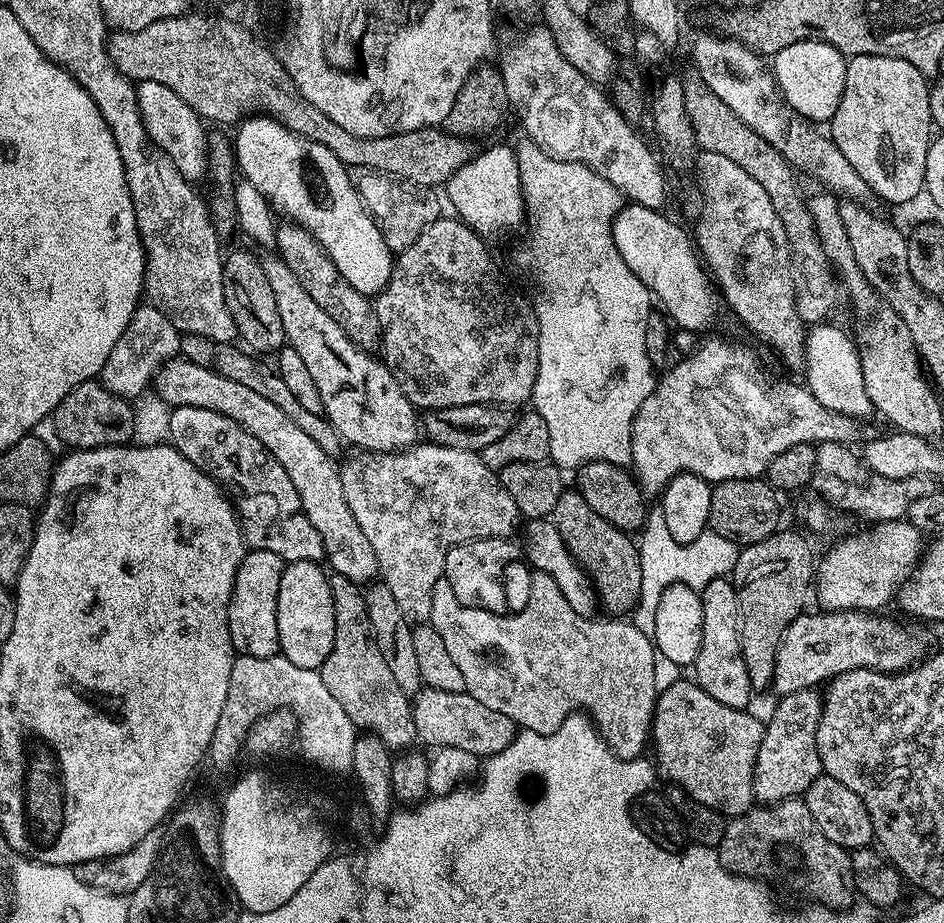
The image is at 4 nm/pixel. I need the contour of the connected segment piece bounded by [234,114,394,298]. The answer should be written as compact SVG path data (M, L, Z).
M267 114L247 117L236 130L237 163L248 179L245 181L257 188L280 216L284 215L281 217L310 230L362 295L372 298L383 292L392 277L394 253L384 241L376 219L364 207L346 165L326 146L302 138Z

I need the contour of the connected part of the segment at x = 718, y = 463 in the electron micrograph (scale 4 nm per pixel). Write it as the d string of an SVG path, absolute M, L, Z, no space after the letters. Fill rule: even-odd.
M712 336L709 340L701 339L696 345L696 349L687 353L660 381L656 384L656 389L652 393L644 396L642 406L632 423L632 463L634 475L643 491L651 494L663 493L669 480L673 480L682 472L692 472L696 476L701 476L709 482L719 482L721 480L750 480L760 478L765 475L770 466L770 462L790 446L795 444L823 444L825 440L833 440L839 444L848 444L852 436L853 417L846 414L838 414L832 409L822 406L818 398L803 383L800 384L772 384L767 388L768 380L764 377L764 372L760 369L760 360L744 344L739 344L736 340L723 340L720 336Z

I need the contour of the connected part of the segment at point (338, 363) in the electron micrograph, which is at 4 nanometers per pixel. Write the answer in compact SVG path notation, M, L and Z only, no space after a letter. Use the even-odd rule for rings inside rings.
M272 255L264 260L264 269L275 292L279 313L282 314L284 339L294 350L298 350L298 354L302 354L302 362L306 362L306 367L310 369L310 378L314 378L314 386L318 386L322 394L323 415L336 427L338 435L347 443L349 440L350 443L356 444L352 446L357 449L370 452L399 452L412 447L421 435L422 424L418 419L418 409L408 401L408 396L394 378L392 369L383 359L375 360L371 351L354 343L346 334L346 330L342 330L342 326L338 326L338 322L334 322L334 318L330 318L330 314L326 314L326 310L322 310L322 306L318 306L318 302L310 298L310 294L306 294L305 287L302 282L298 282L298 278L294 278L294 270L290 270L288 263L279 255Z

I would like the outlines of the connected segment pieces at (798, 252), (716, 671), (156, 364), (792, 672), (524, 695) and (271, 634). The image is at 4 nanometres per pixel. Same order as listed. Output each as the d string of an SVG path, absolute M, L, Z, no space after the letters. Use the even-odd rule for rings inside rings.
M691 75L683 77L684 101L697 145L705 152L726 154L730 162L738 162L738 166L742 166L742 170L746 170L750 178L756 179L764 187L789 236L797 310L805 322L827 321L831 317L828 315L839 306L840 296L842 300L842 285L832 262L826 258L826 250L822 250L814 218L808 209L805 189L800 189L800 184L796 181L797 169L789 164L782 153L774 150L774 146L770 146L770 142L766 142L762 134L756 134L726 102L722 102L722 98L713 94L699 75Z
M721 578L710 581L699 593L702 606L702 640L694 663L695 683L699 684L710 698L722 702L722 706L749 707L754 689L740 645L740 607L736 597L736 585L731 579Z
M151 302L141 303L136 309L130 326L118 338L118 346L110 350L110 358L106 358L106 366L102 373L102 383L115 396L123 396L125 400L135 401L135 396L140 396L144 391L149 391L150 385L155 381L156 373L170 360L181 355L180 329L162 314L160 309Z
M872 610L815 611L800 615L790 622L786 634L782 634L770 685L777 697L794 690L816 688L833 676L859 668L873 668L875 672L902 672L925 655L923 638L898 621L880 616L884 614Z
M533 571L531 575L532 581L528 584L528 601L525 602L524 609L517 616L487 612L486 610L478 610L477 608L460 604L454 594L454 589L450 587L450 582L446 579L440 579L434 586L432 619L430 623L434 626L434 630L438 630L438 634L442 634L442 642L446 645L446 651L449 652L450 658L454 658L454 663L458 665L458 671L462 673L462 679L466 681L464 691L470 693L474 698L478 698L478 702L490 706L490 710L498 710L498 714L506 714L506 718L510 718L516 724L517 729L526 732L537 732L543 736L558 730L558 726L562 726L562 722L567 716L583 710L587 715L591 716L592 723L596 725L600 733L600 739L607 742L608 749L614 755L623 760L641 759L645 755L644 747L649 747L650 744L652 715L656 712L656 698L658 695L658 689L654 682L654 658L658 653L653 645L653 637L642 634L642 630L638 630L636 624L624 618L596 620L597 618L579 616L570 606L570 602L566 602L566 598L562 596L562 590L558 588L558 582L554 582L554 578L550 578L550 574Z
M253 547L245 551L228 607L228 625L233 649L239 655L254 658L270 658L280 650L278 638L278 586L282 586L282 574L286 561L274 550Z

